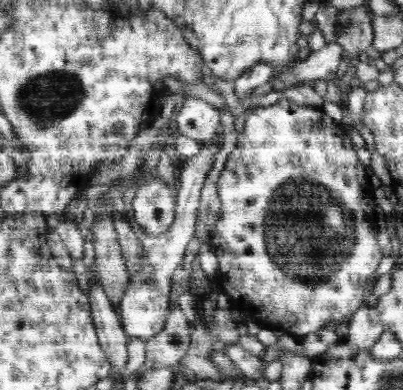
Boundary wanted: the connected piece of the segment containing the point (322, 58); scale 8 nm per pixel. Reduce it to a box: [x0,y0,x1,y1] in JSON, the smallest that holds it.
[272,43,342,88]

